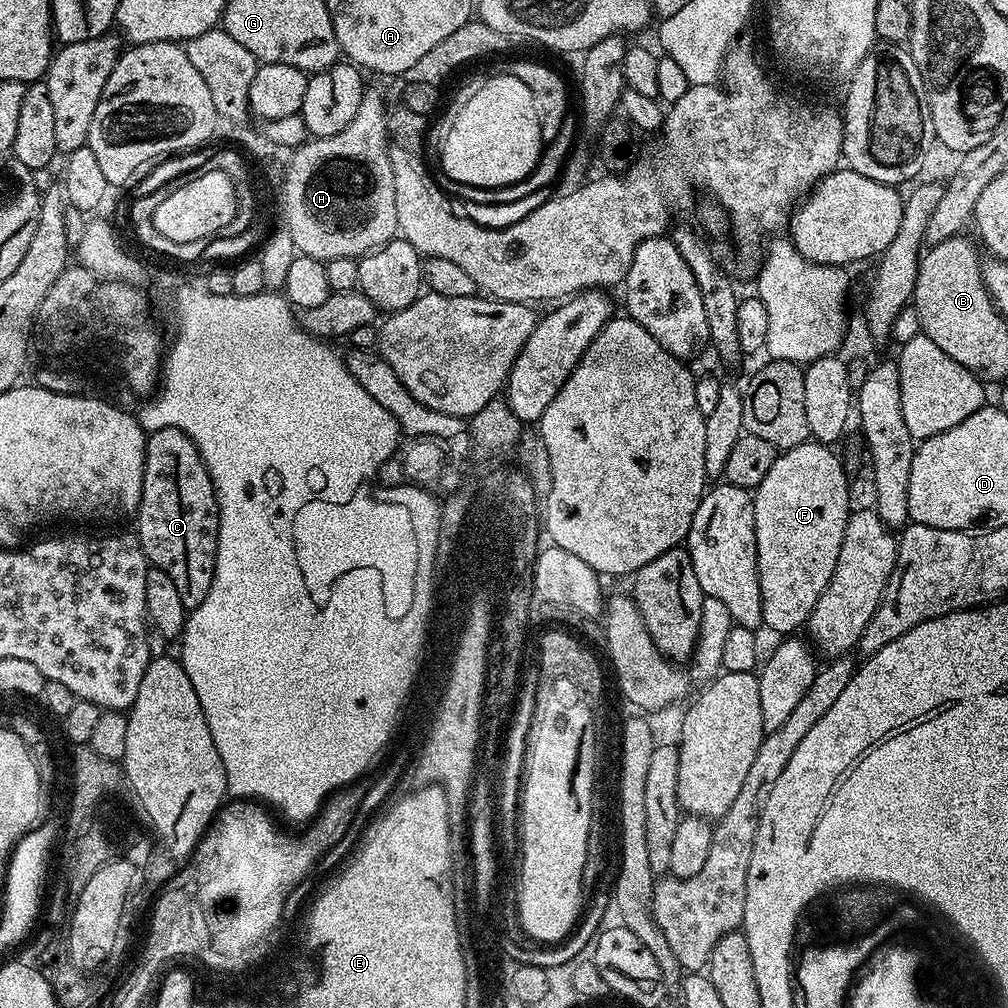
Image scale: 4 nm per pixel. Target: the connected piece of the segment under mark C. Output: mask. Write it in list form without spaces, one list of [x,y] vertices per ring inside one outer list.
[[[167,428],[151,433],[144,445],[144,477],[142,478],[142,498],[134,517],[134,531],[144,547],[144,556],[151,567],[162,570],[174,581],[174,586],[182,598],[182,606],[194,609],[206,602],[214,578],[216,551],[218,550],[218,522],[220,511],[216,501],[216,491],[210,474],[194,446],[194,442],[182,430]]]

